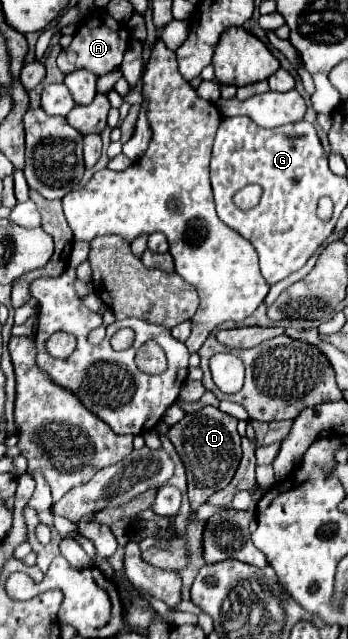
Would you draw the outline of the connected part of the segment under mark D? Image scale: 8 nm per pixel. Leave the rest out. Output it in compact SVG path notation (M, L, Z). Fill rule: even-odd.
M203 407L185 415L169 429L169 439L179 451L187 471L187 495L193 509L199 509L213 493L225 489L241 463L241 435L237 433L237 419L219 411L217 407Z

